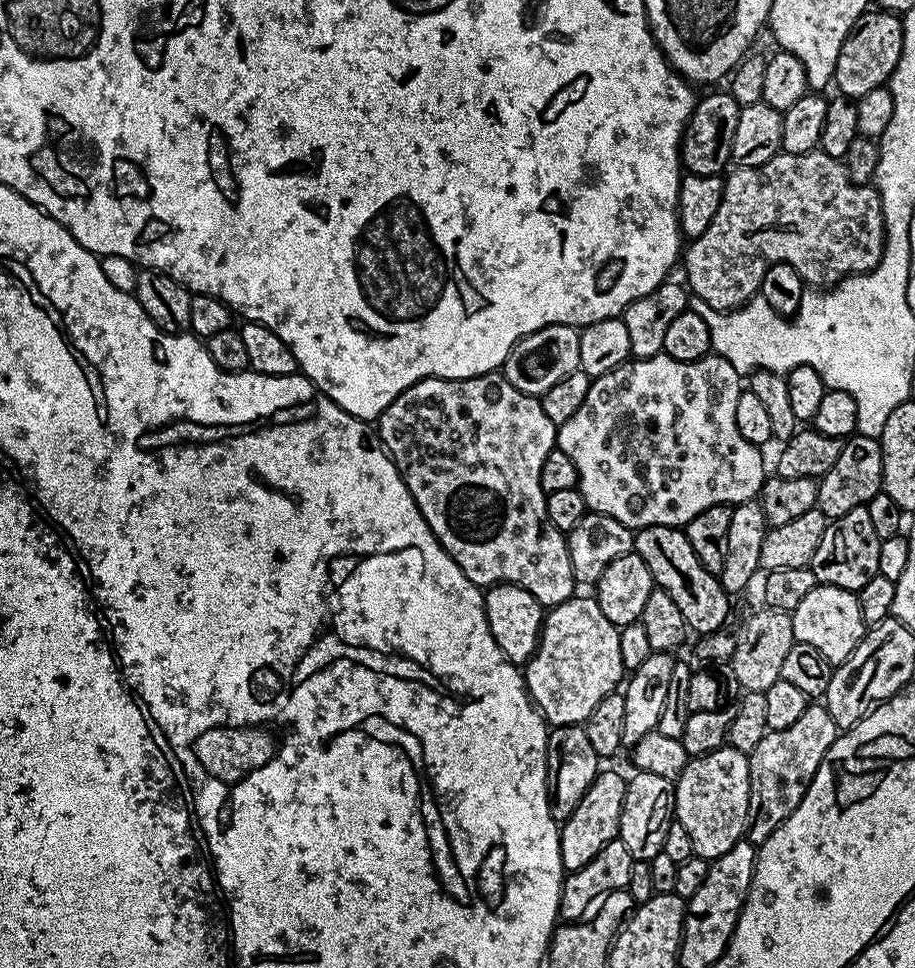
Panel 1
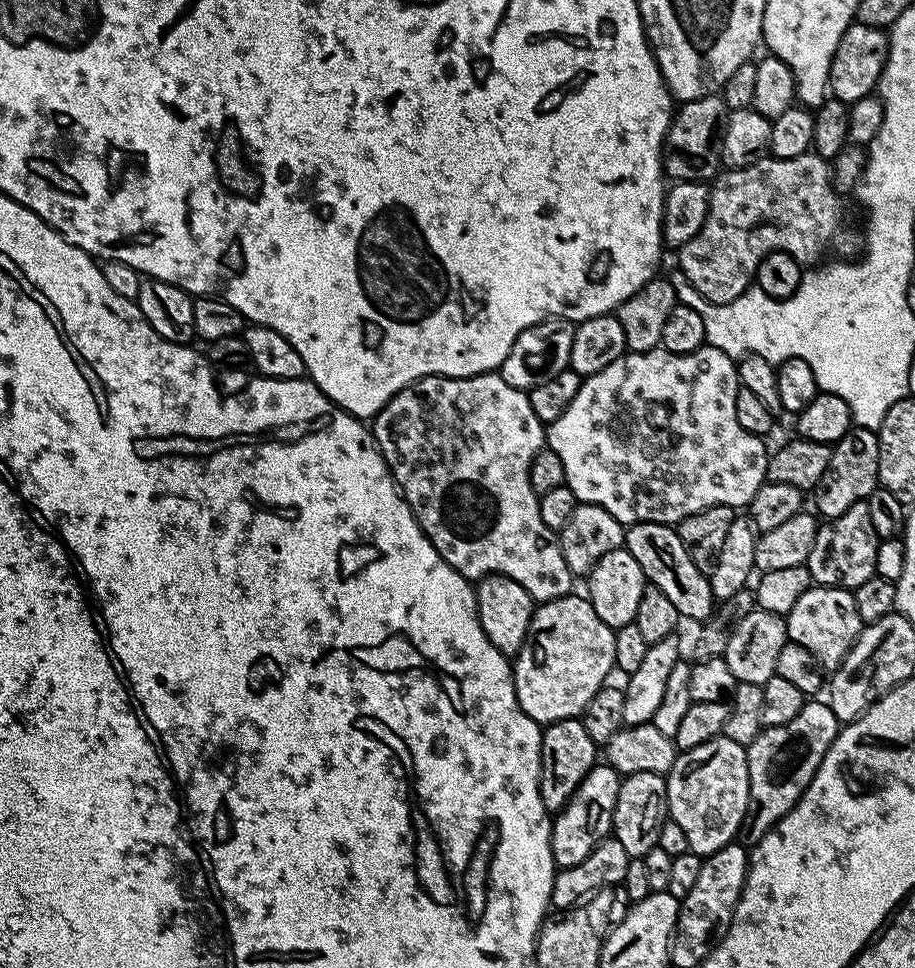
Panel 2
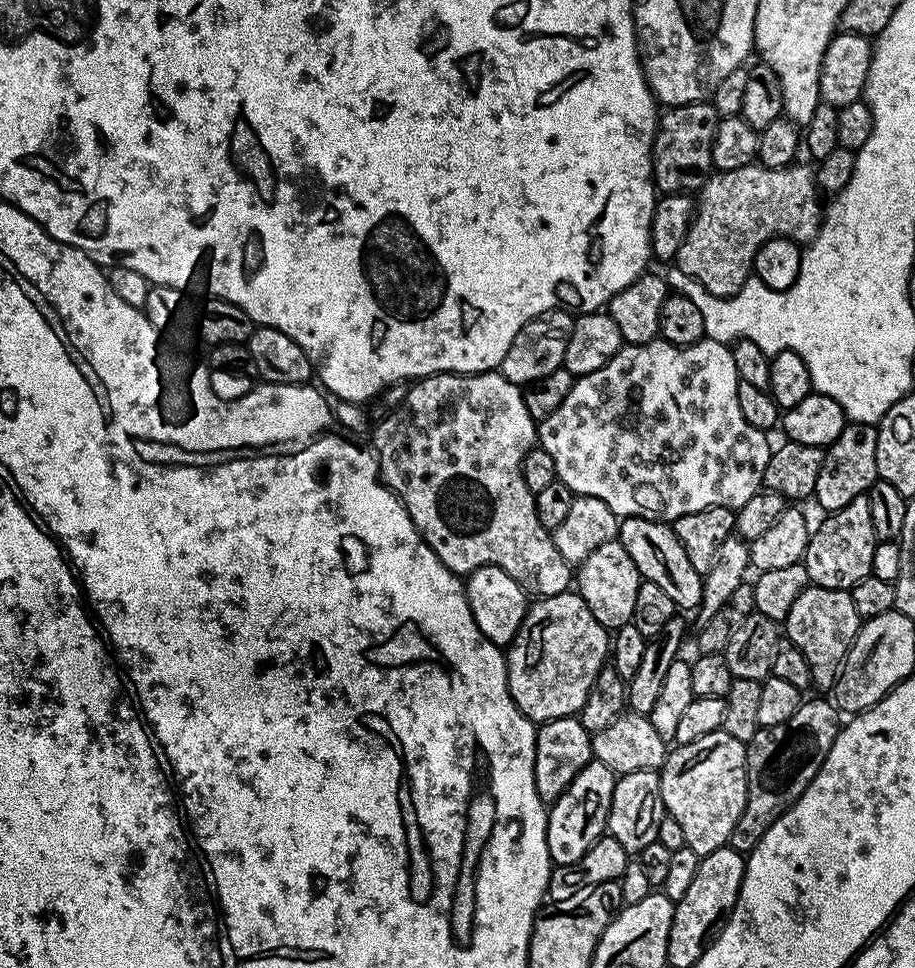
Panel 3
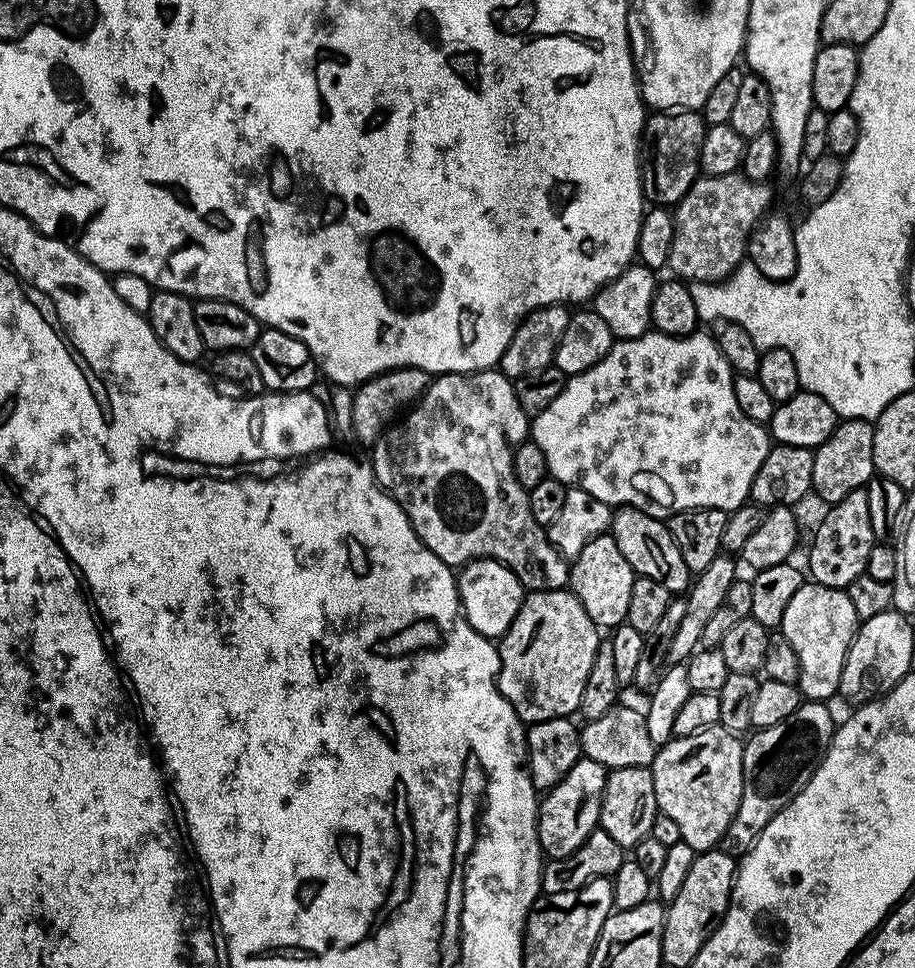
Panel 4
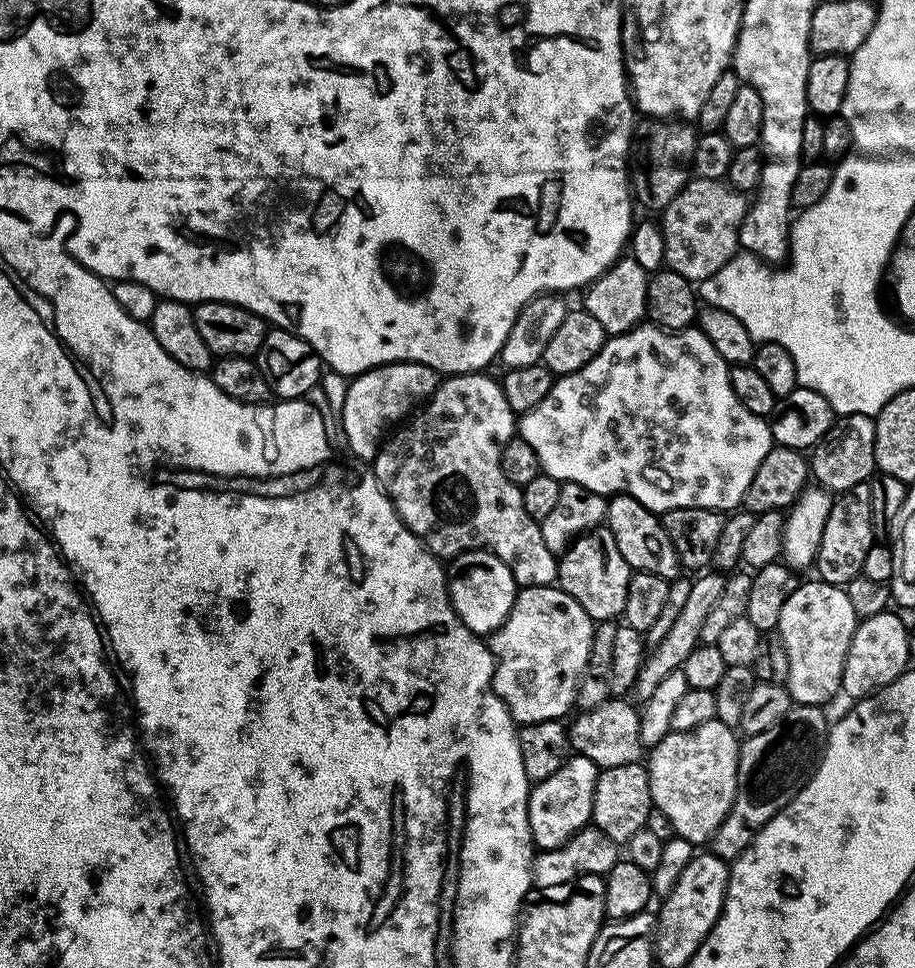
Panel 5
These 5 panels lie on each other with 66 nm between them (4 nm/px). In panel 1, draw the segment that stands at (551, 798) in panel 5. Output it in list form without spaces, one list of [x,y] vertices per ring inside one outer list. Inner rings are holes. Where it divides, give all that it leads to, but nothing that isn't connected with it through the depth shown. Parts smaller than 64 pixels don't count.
[[[601,770],[594,778],[590,790],[582,794],[582,802],[574,806],[574,814],[566,818],[560,825],[560,853],[565,873],[578,870],[606,846],[606,842],[617,839],[620,834],[622,818],[622,802],[626,798],[627,779],[616,772]]]

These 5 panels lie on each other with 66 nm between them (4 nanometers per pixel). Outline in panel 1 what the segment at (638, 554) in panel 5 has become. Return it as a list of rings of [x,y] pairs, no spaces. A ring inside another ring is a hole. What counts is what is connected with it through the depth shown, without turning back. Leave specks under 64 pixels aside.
[[[650,526],[639,529],[634,536],[634,550],[646,562],[652,575],[655,587],[666,590],[670,598],[682,610],[682,618],[689,629],[696,634],[716,632],[725,627],[724,619],[728,616],[729,593],[725,592],[717,576],[710,574],[702,562],[698,562],[698,554],[690,547],[686,534],[680,528],[670,526]]]

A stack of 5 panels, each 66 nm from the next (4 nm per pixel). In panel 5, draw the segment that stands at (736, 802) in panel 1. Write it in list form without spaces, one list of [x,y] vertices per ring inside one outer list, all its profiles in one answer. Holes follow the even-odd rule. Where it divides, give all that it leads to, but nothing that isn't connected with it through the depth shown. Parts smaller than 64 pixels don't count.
[[[711,720],[694,730],[685,732],[669,732],[662,742],[650,749],[646,756],[646,767],[650,778],[650,794],[652,803],[666,818],[670,818],[670,826],[674,826],[677,836],[686,838],[694,846],[704,846],[712,839],[712,835],[722,826],[736,793],[741,787],[738,778],[738,762],[740,761],[741,741],[736,740],[737,733],[728,728],[721,720]]]

